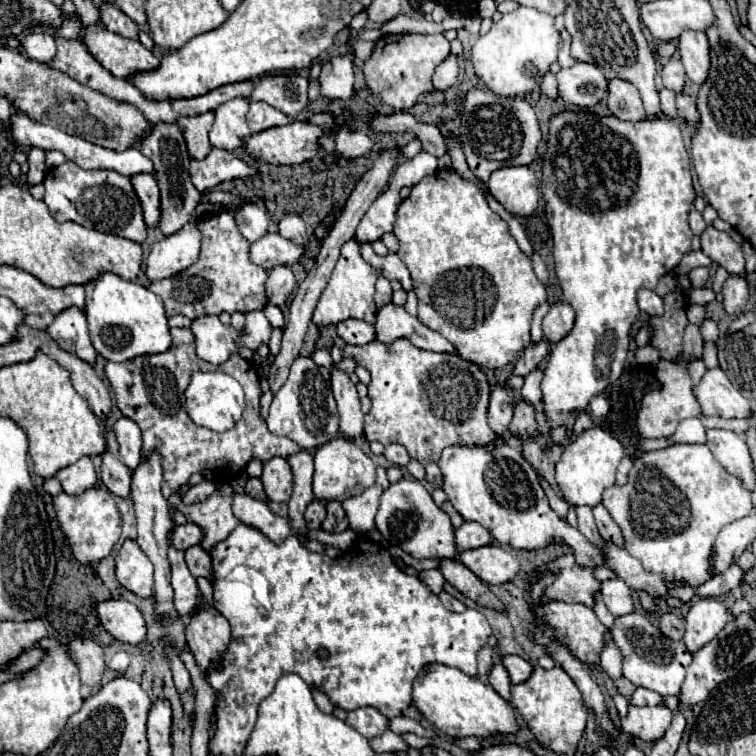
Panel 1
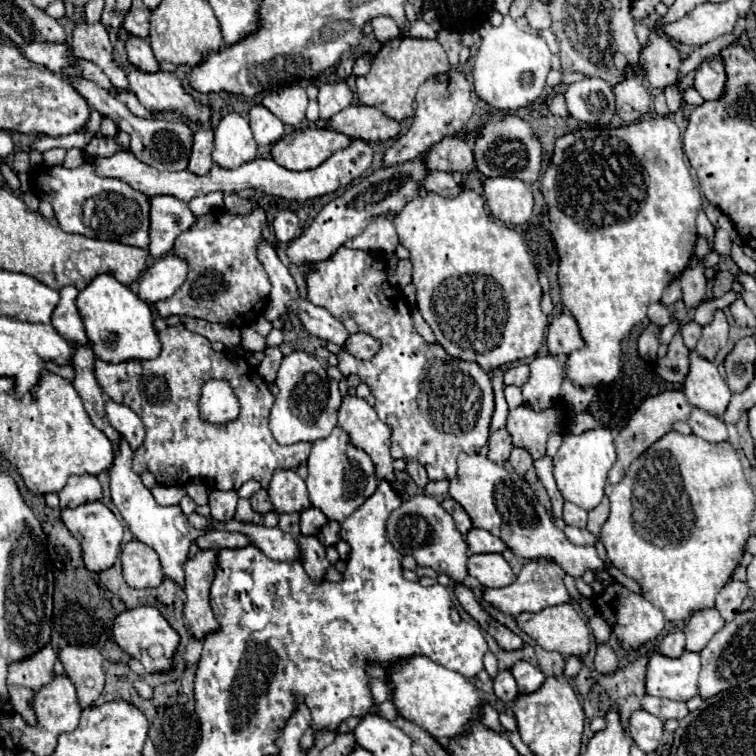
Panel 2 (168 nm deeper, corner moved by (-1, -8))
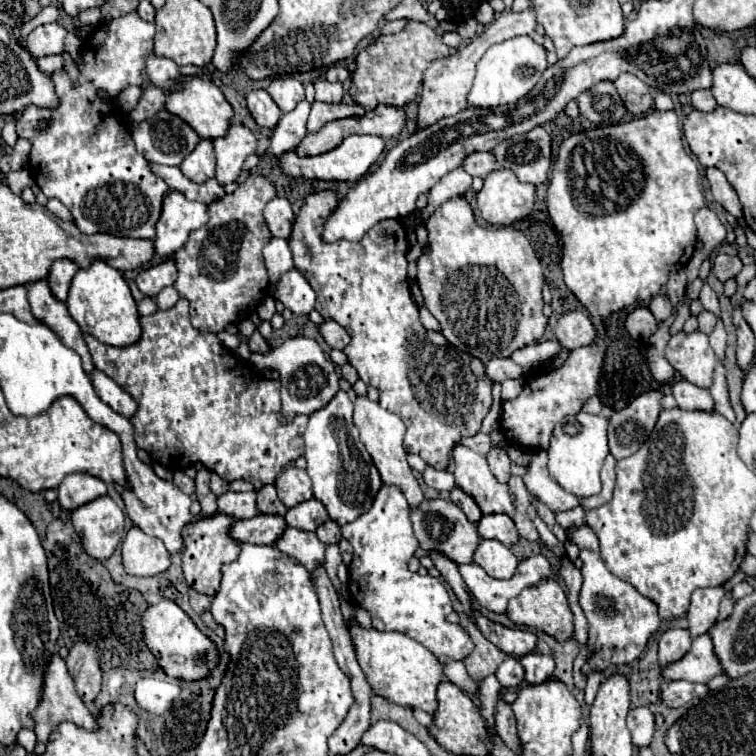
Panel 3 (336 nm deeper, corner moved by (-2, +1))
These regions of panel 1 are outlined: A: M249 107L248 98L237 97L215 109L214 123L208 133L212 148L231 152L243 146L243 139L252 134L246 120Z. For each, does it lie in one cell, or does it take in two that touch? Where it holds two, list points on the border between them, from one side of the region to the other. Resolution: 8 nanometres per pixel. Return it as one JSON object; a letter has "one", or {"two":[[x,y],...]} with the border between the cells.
{"A":"one"}

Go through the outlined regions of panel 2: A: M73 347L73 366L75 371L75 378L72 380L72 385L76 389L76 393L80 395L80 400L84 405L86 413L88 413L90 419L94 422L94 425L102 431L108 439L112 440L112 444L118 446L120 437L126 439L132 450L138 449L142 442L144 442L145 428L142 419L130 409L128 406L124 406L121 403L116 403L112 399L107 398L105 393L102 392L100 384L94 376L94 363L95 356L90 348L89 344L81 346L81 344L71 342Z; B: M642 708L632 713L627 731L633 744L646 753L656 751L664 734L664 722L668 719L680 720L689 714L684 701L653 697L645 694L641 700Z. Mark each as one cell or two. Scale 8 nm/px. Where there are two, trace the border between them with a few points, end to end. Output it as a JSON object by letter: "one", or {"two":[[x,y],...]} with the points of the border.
{"A":{"two":[[107,398],[104,404],[107,421],[121,436]]},"B":{"two":[[642,708],[657,716],[663,722]]}}

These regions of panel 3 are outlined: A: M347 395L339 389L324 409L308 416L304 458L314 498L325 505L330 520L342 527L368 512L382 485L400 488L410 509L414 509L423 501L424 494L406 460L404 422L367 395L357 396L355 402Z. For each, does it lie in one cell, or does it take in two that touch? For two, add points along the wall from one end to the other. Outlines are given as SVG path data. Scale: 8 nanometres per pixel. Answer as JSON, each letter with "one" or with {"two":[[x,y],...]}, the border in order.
{"A":{"two":[[352,402],[352,421],[359,432],[360,441],[369,454],[383,484]]}}

